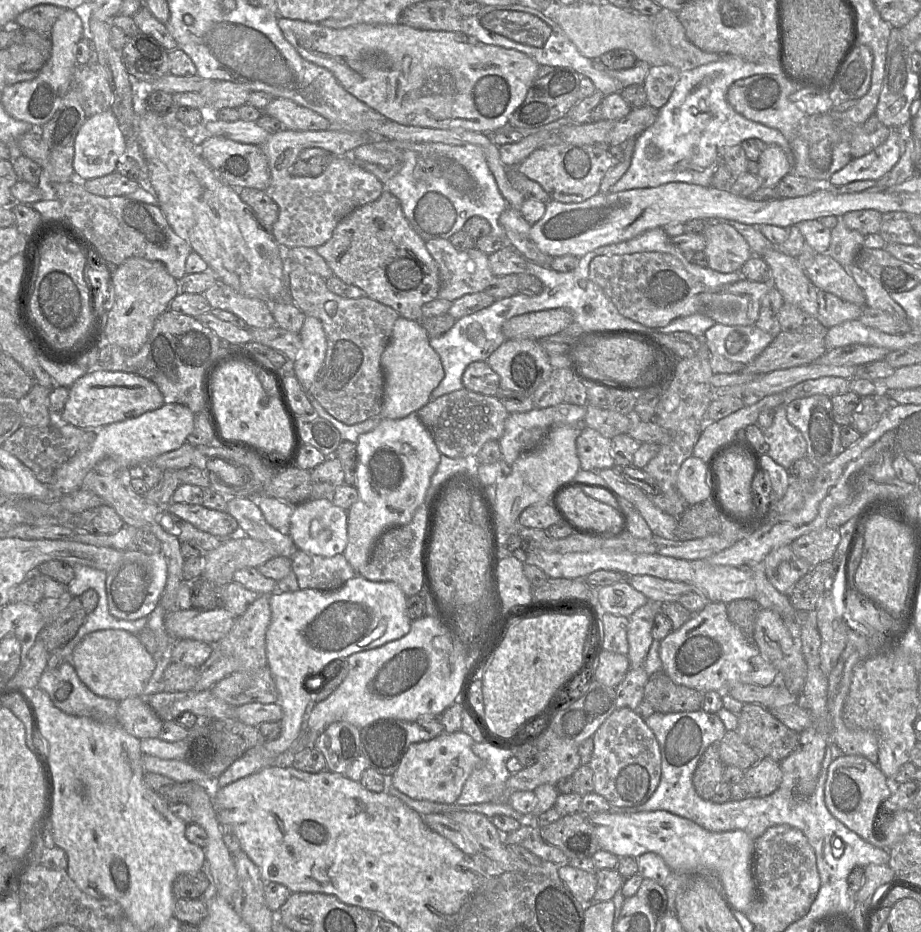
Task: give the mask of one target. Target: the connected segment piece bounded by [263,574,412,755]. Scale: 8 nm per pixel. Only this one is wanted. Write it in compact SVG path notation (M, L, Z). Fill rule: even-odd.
M356 574L336 590L303 589L295 592L275 591L270 594L271 621L266 632L267 666L278 692L278 703L283 710L281 733L277 739L263 741L267 751L281 755L288 751L302 733L302 720L309 703L323 686L323 669L332 661L398 640L407 635L412 621L406 607L407 596L394 582L373 582Z

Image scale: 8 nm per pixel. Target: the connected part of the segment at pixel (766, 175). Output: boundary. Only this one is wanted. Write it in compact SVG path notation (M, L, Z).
M766 145L757 162L760 186L776 187L784 176L792 172L784 151L777 145Z

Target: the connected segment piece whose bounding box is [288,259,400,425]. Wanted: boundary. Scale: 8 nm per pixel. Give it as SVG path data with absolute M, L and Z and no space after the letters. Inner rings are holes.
M289 259L288 286L291 301L306 316L318 318L326 335L325 359L307 393L317 399L328 413L347 425L381 416L384 393L381 355L399 313L368 296L341 297L328 289L323 277Z

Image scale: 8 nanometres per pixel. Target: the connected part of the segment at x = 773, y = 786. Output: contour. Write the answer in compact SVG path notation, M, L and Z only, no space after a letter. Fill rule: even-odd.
M761 758L744 772L750 797L765 797L776 791L782 781L780 762Z

